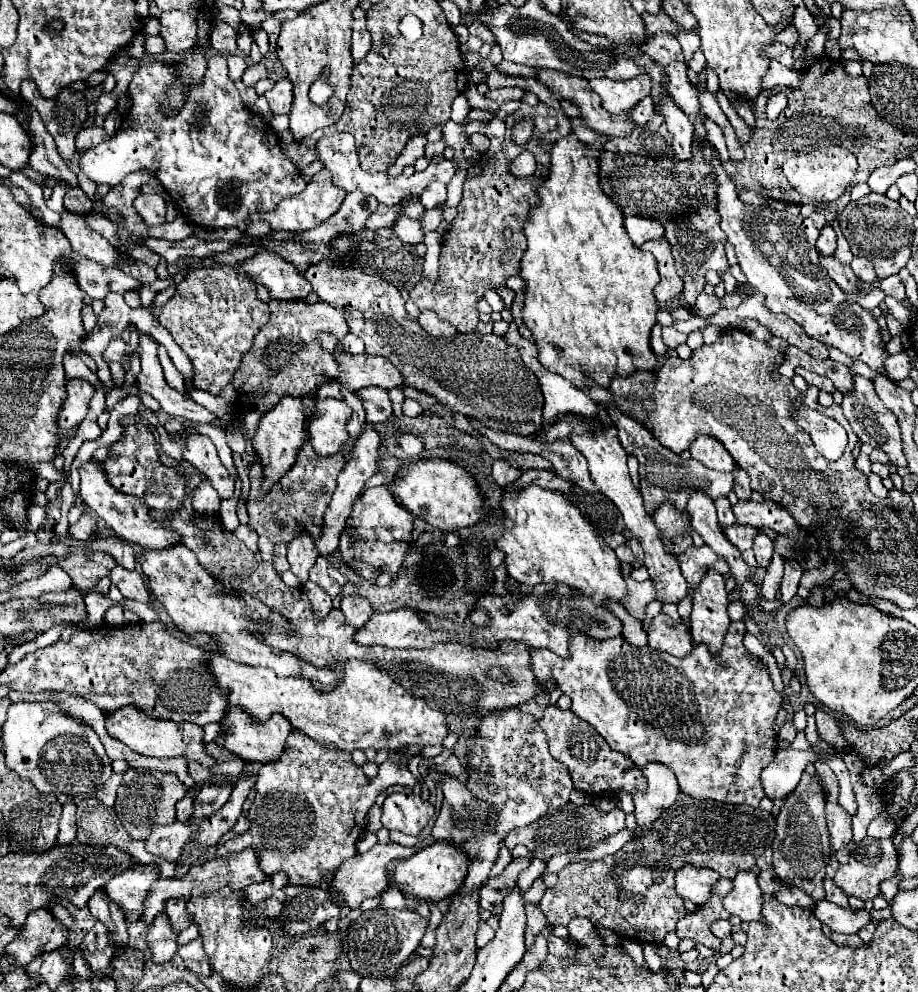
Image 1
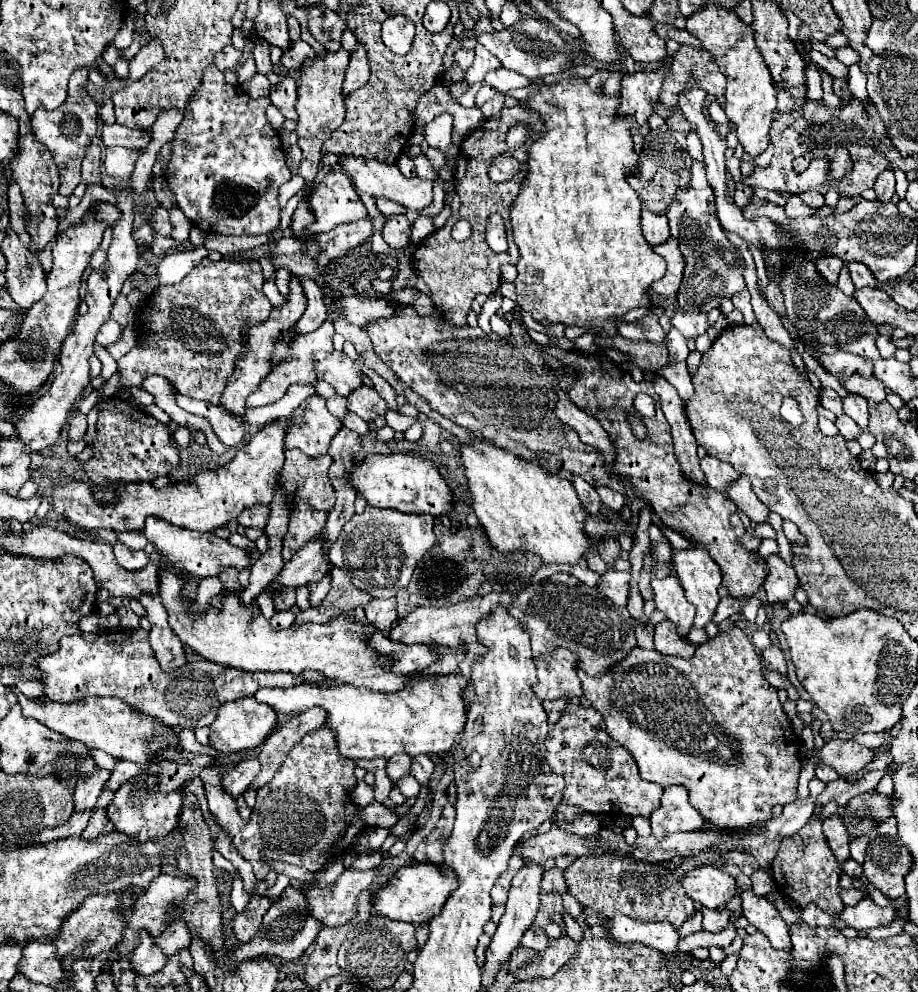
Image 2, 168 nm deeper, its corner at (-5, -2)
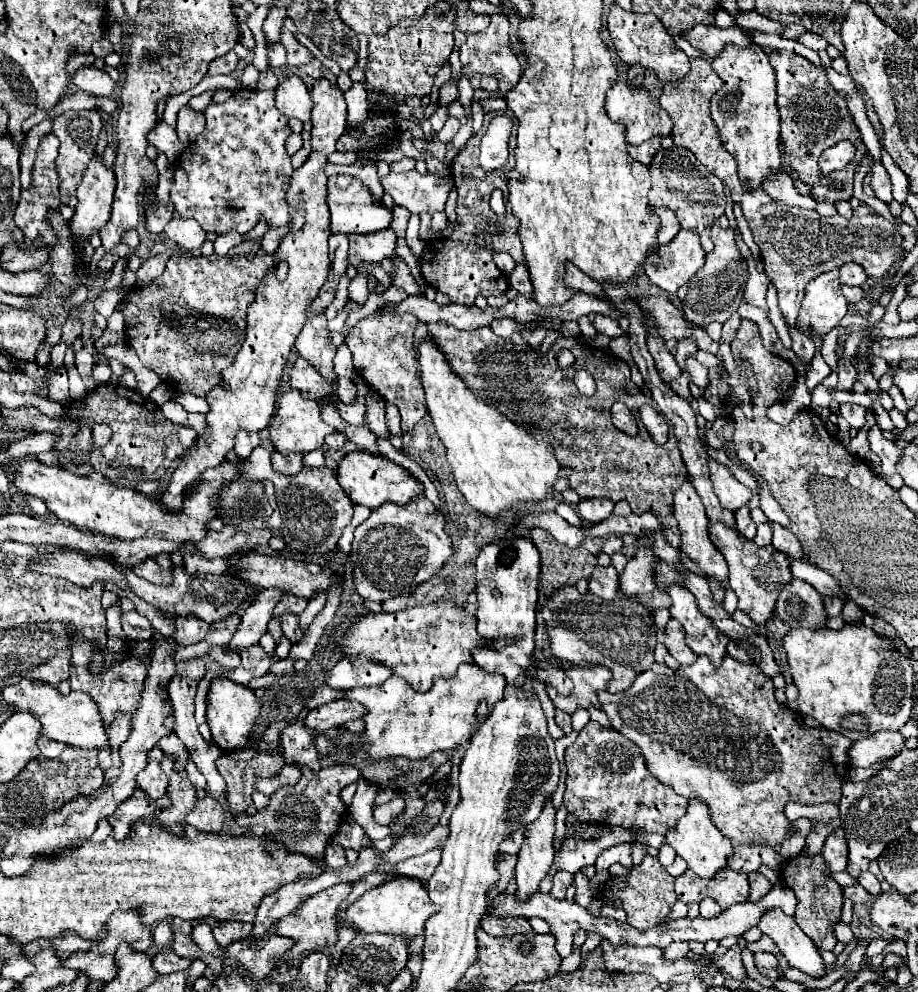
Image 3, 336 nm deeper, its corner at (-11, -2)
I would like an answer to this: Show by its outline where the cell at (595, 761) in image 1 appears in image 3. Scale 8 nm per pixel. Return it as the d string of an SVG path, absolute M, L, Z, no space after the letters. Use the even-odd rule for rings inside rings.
M588 722L580 734L578 740L566 748L566 768L568 768L568 778L566 778L566 794L564 794L564 806L568 808L570 814L574 814L580 822L592 822L592 824L604 824L604 826L622 826L628 830L642 830L642 832L658 832L666 834L672 830L686 814L688 798L678 796L674 790L658 782L646 770L646 760L642 758L642 752L634 742L630 742L626 736L618 734L614 728L602 728L598 722Z

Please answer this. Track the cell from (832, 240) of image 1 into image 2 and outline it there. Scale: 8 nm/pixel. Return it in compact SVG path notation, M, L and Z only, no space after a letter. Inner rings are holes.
M820 256L816 260L816 268L818 272L828 280L828 282L836 282L838 280L838 274L840 274L840 268L844 266L844 262L836 256Z

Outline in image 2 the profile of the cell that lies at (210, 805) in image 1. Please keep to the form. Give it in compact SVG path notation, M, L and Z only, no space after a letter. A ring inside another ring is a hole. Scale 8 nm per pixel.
M258 760L240 762L236 768L232 768L228 774L222 776L224 792L230 794L236 800L240 794L244 794L248 790L248 786L252 784L252 780L258 774L258 770L260 770Z

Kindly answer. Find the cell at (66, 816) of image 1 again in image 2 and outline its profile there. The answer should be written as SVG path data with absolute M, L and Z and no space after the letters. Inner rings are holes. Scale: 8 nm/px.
M100 768L96 772L96 776L90 776L86 780L78 782L78 788L74 790L74 810L82 812L82 810L92 810L96 806L96 800L102 792L102 784L110 778L110 772Z

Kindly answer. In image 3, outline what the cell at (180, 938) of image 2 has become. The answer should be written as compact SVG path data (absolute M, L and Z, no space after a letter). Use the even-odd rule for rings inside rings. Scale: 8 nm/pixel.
M162 948L152 958L152 966L158 974L170 974L178 970L188 970L192 964L190 958L180 958L172 948Z

